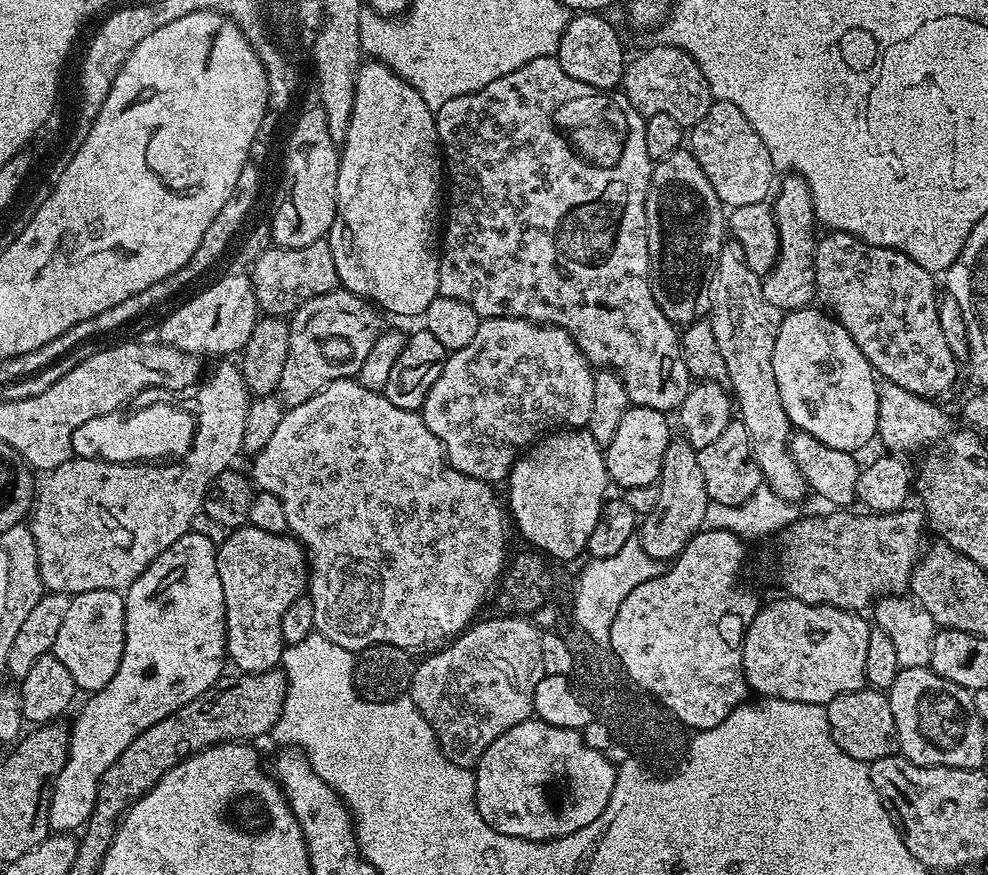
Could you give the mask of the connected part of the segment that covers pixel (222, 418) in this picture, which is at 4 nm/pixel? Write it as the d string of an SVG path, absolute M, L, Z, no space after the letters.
M232 362L217 363L220 365L216 373L195 389L196 400L200 403L200 409L194 412L196 433L193 434L192 448L182 458L159 466L152 462L114 464L100 459L73 458L43 477L44 485L41 488L39 485L34 496L30 529L39 552L41 582L47 591L75 594L86 590L126 590L147 570L150 562L158 558L158 554L193 531L195 524L192 523L196 515L201 515L210 482L233 467L237 463L236 455L244 452L242 434L246 434L250 393L239 367L228 363Z

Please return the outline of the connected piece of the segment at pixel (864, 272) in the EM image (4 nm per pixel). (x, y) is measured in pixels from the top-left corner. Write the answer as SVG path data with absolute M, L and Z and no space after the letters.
M829 231L824 235L817 239L814 258L819 303L840 321L850 338L854 338L858 350L862 350L877 377L883 378L887 383L902 386L902 390L910 390L910 394L925 398L940 398L936 396L950 391L956 384L958 361L950 352L945 335L942 334L937 304L937 277L893 248L867 244L845 232Z

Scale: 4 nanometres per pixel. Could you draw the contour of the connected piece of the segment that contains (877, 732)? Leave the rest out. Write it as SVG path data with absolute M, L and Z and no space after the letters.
M865 686L848 694L838 694L838 698L831 700L826 707L834 742L838 742L838 746L842 746L842 750L850 754L850 758L871 762L897 755L894 714L883 691Z

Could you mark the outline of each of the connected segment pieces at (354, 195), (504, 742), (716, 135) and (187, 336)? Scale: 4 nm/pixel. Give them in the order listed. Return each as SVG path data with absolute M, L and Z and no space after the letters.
M379 62L361 63L356 72L356 93L354 94L354 110L350 114L350 126L342 145L340 165L338 166L338 182L336 183L336 217L327 234L328 245L334 254L334 266L338 266L338 278L341 285L355 296L363 296L365 300L376 305L385 313L393 312L396 316L423 317L427 307L440 291L438 274L440 273L440 254L438 251L438 233L442 228L442 153L440 139L436 129L434 110L422 102L422 94L414 90L398 74L394 74L386 65Z
M539 718L518 722L518 726L510 726L510 730L506 730L506 734L502 734L502 738L494 738L494 742L490 742L490 746L486 746L482 758L475 766L478 814L482 814L482 818L486 818L486 822L494 830L523 840L557 840L566 834L574 834L578 830L582 830L582 826L590 826L590 822L594 822L594 818L598 818L598 814L602 814L602 810L606 810L606 802L610 802L610 794L614 794L617 765L611 764L607 760L608 758L605 753L591 749L575 728L554 726Z
M725 100L713 102L710 110L706 110L706 118L702 118L702 122L698 122L690 130L690 151L694 154L694 158L698 158L698 166L702 166L706 178L710 178L710 186L714 186L714 194L718 194L725 209L751 206L753 202L765 202L773 195L774 169L770 150L766 150L766 142L762 142L758 130L754 130L754 126L750 126L750 122L746 122L746 114L742 114L742 110L738 110L738 106Z
M251 275L224 276L209 288L192 296L181 308L176 308L160 324L159 343L169 344L191 356L228 358L231 352L240 354L250 340L258 319L256 295Z

